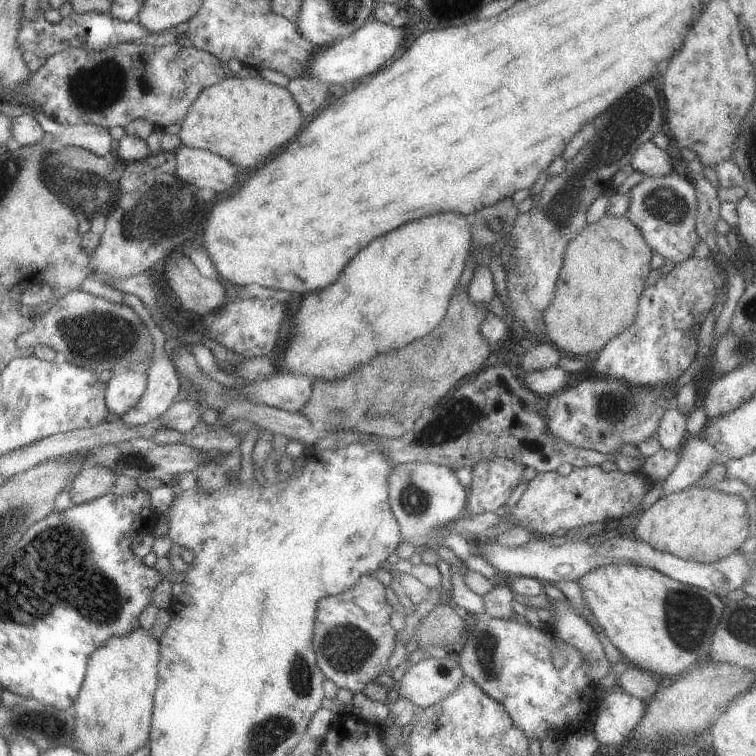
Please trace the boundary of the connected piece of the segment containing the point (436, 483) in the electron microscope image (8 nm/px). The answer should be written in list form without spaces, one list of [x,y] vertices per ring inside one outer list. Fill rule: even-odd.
[[[413,460],[411,464],[399,464],[393,474],[387,478],[387,506],[391,510],[391,516],[395,518],[398,526],[398,535],[400,538],[420,538],[421,544],[425,540],[431,542],[435,538],[440,538],[441,530],[447,528],[459,514],[464,512],[466,501],[466,490],[459,484],[455,478],[455,472],[443,464],[433,464],[433,462],[417,462]]]

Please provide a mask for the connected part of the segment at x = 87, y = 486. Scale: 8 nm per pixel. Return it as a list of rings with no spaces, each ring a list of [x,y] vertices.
[[[85,466],[68,484],[71,504],[83,504],[111,491],[116,478],[103,466]]]

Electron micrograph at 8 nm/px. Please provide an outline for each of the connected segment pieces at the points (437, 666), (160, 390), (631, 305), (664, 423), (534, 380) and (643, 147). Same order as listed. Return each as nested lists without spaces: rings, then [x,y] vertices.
[[[449,655],[410,664],[399,680],[388,680],[387,686],[395,690],[399,698],[405,698],[420,710],[443,700],[463,679],[458,662]]]
[[[160,341],[154,347],[152,358],[152,363],[144,371],[146,388],[141,398],[139,398],[133,408],[118,416],[118,422],[123,424],[123,426],[143,426],[143,424],[161,416],[174,403],[173,398],[175,398],[175,394],[179,390],[180,380],[172,362],[165,356],[165,350],[163,350],[163,345]]]
[[[623,215],[621,216],[601,216],[597,222],[587,223],[577,236],[571,238],[569,242],[567,242],[565,246],[565,250],[562,256],[561,266],[557,275],[557,280],[555,281],[555,294],[553,294],[553,300],[549,302],[549,306],[541,312],[541,322],[543,322],[543,326],[545,326],[545,330],[543,330],[542,339],[547,340],[551,343],[555,348],[562,354],[566,354],[571,358],[573,356],[584,356],[588,354],[593,356],[598,350],[601,350],[613,336],[617,336],[619,332],[625,330],[631,322],[633,322],[633,316],[635,316],[635,308],[637,308],[637,302],[639,302],[639,295],[643,292],[643,280],[647,278],[647,272],[651,270],[649,264],[649,260],[651,259],[651,249],[645,242],[643,242],[643,237],[641,233],[627,218]]]
[[[675,402],[669,403],[669,408],[661,414],[654,437],[663,450],[673,450],[676,453],[684,445],[684,440],[688,439],[686,415],[681,414]]]
[[[558,366],[521,373],[520,379],[523,386],[537,396],[551,395],[561,390],[569,380],[568,373]]]
[[[651,141],[640,144],[629,163],[634,171],[653,178],[667,176],[672,171],[672,163],[667,153]]]

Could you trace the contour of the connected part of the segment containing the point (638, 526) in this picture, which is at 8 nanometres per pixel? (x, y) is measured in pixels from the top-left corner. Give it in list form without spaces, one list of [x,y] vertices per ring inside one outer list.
[[[693,485],[660,496],[638,516],[631,536],[675,558],[711,564],[739,550],[750,537],[747,526],[747,507],[740,496]]]

